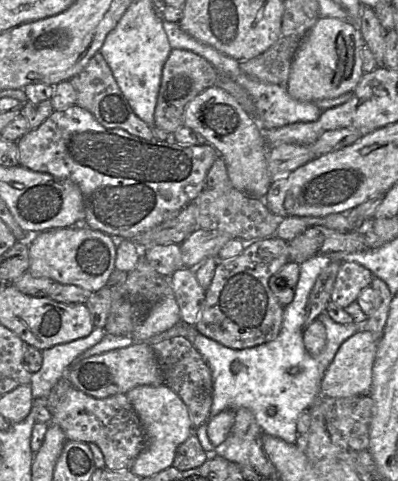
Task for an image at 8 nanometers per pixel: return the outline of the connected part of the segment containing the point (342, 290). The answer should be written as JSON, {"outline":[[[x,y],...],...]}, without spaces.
{"outline":[[[343,261],[340,264],[330,300],[337,306],[345,308],[357,301],[360,291],[369,286],[372,273],[354,261]]]}

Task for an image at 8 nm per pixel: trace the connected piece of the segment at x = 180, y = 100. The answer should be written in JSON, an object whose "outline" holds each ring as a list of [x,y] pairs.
{"outline":[[[172,49],[161,76],[161,83],[154,112],[154,126],[173,134],[184,125],[187,104],[218,80],[218,70],[204,57],[184,49]]]}

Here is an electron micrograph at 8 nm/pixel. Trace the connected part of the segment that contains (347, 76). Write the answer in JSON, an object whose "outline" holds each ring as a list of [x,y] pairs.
{"outline":[[[320,18],[301,41],[292,61],[288,93],[300,101],[315,102],[337,98],[352,92],[360,82],[364,39],[352,22],[336,18]]]}

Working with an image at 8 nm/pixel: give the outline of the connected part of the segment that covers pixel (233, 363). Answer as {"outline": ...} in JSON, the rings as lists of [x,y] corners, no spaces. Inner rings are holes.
{"outline":[[[316,255],[300,265],[299,279],[294,298],[283,311],[283,320],[279,334],[269,342],[258,346],[232,349],[196,330],[193,332],[193,344],[206,359],[214,383],[214,416],[225,409],[249,409],[263,433],[293,444],[298,438],[297,421],[299,416],[320,396],[320,384],[325,371],[335,357],[341,344],[350,336],[363,329],[362,323],[338,324],[325,312],[317,319],[321,321],[326,331],[326,344],[323,351],[317,355],[310,355],[303,343],[305,329],[306,307],[310,292],[317,277],[330,264],[329,255]],[[299,367],[300,372],[291,375],[289,369]]]}

